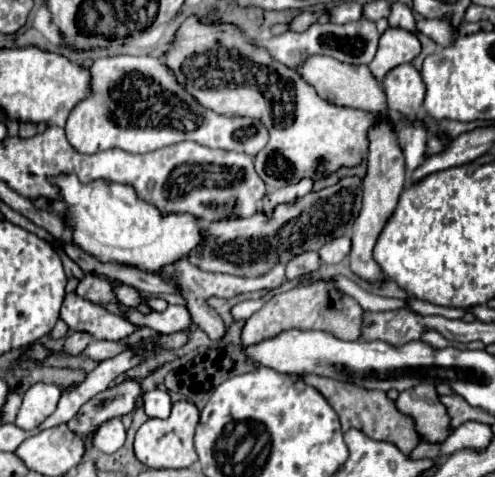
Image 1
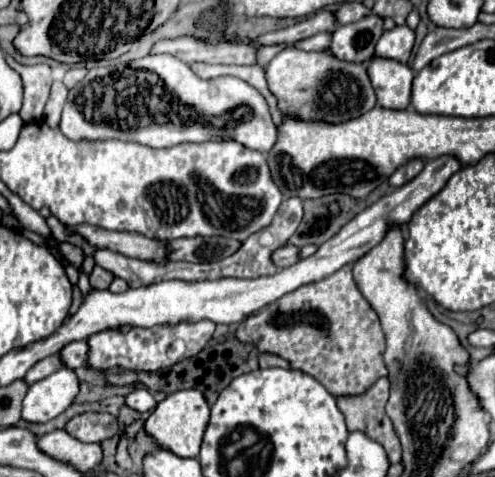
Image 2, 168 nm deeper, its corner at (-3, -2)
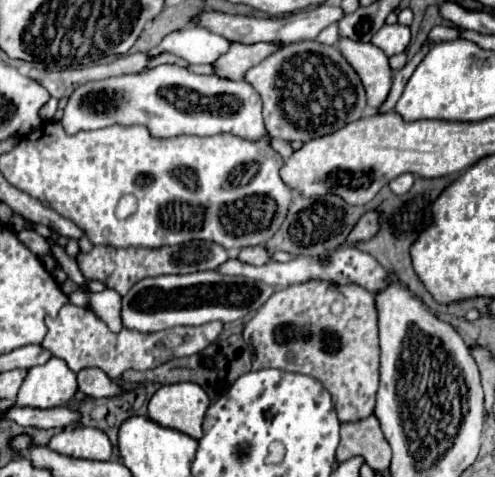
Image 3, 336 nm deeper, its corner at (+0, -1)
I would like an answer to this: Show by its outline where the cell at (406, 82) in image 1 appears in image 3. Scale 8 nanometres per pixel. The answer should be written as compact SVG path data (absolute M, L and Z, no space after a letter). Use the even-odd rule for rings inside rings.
M340 39L340 51L360 75L368 95L368 105L380 109L392 87L388 55L372 43L352 43L352 39Z

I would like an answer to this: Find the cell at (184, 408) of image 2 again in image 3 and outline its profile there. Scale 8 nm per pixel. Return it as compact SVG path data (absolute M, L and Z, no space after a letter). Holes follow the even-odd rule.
M174 383L160 387L148 403L148 417L168 429L186 433L200 441L202 421L210 405L206 391L196 383Z

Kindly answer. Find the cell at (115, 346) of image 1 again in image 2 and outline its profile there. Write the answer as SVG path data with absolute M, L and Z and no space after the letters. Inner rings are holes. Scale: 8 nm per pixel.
M71 342L59 350L59 356L67 368L83 368L87 364L87 342Z

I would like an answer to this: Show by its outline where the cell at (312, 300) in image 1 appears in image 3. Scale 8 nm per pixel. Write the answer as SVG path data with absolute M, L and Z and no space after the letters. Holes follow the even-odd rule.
M310 279L278 289L244 325L244 341L254 351L254 371L276 367L318 379L330 391L342 423L374 413L380 347L374 295L364 287Z

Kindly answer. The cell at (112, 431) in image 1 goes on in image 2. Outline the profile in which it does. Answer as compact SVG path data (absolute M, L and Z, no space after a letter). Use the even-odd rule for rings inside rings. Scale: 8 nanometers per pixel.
M83 412L73 416L65 430L81 442L103 442L119 432L119 422L111 414L103 412Z

